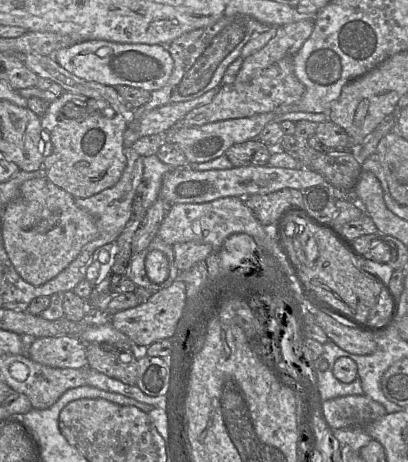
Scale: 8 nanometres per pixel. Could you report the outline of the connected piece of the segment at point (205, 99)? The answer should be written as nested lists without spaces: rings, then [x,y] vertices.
[[[218,88],[211,89],[193,100],[170,103],[138,117],[139,137],[164,135],[194,108],[212,101]]]

